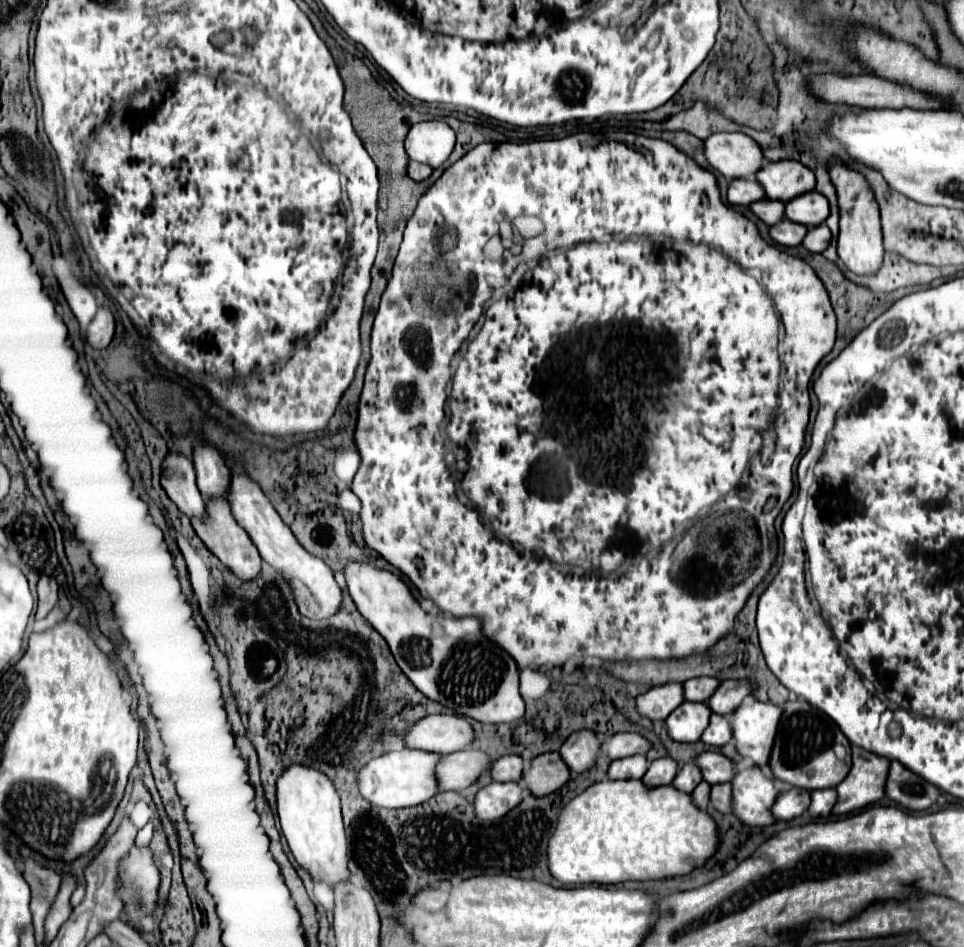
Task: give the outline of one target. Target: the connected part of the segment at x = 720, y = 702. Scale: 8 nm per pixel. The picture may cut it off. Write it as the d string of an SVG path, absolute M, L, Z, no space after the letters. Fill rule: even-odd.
M721 682L705 704L711 712L723 716L731 714L731 710L735 710L735 706L739 706L747 696L751 696L751 690L747 690L747 682Z

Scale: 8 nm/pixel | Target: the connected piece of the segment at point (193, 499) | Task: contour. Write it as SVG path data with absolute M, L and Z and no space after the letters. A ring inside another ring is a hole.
M169 454L167 460L163 462L161 486L167 492L167 496L175 502L179 512L183 512L189 520L193 518L201 520L207 516L207 504L197 490L191 460L179 454Z

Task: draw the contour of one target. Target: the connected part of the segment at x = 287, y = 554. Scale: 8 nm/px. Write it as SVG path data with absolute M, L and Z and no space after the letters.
M235 474L231 478L229 506L237 524L249 534L249 538L257 546L263 562L267 562L291 586L299 614L311 620L325 620L325 618L335 616L343 602L343 590L339 588L333 576L333 570L325 564L325 560L313 556L297 542L289 526L279 518L277 510L265 498L261 488L253 480L249 480L245 474Z

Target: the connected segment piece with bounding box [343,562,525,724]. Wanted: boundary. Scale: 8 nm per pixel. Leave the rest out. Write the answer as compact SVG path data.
M347 562L343 578L357 610L387 640L399 668L421 694L483 724L517 724L523 718L519 666L511 654L483 634L479 618L425 612L399 576L371 562Z

